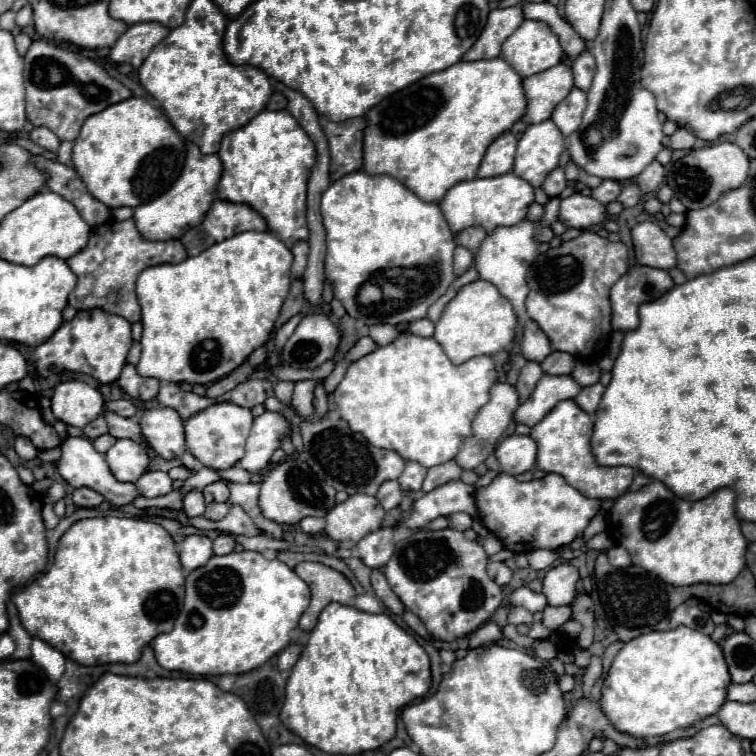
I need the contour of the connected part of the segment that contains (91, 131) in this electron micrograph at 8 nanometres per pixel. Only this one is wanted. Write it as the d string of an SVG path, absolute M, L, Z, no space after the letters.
M128 98L90 116L74 142L72 162L88 192L108 208L140 206L162 196L180 176L186 140L148 98Z

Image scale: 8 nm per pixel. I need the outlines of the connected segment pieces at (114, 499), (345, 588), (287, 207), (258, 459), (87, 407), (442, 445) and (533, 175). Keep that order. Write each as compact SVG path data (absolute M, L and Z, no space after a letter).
M68 436L66 440L62 440L62 458L58 462L58 470L62 474L62 478L72 486L72 488L92 488L96 492L100 492L112 506L126 506L126 504L132 504L136 496L140 496L136 484L132 482L120 482L116 480L116 476L112 474L112 470L108 468L108 462L104 458L104 454L96 452L92 442L84 436Z
M300 562L294 568L294 572L312 590L310 606L300 618L300 630L310 632L316 626L320 612L330 602L340 602L340 604L350 604L350 606L354 604L356 592L352 588L350 580L342 572L338 572L338 570L330 568L330 566L318 564L318 562Z
M288 110L260 112L246 126L230 132L222 140L218 156L224 166L218 184L218 196L222 200L252 206L288 248L308 238L306 182L316 162L316 146Z
M270 412L254 418L252 432L246 440L246 454L240 460L240 466L248 472L260 472L268 466L274 450L280 448L282 438L292 434L292 426L282 412Z
M68 380L54 388L52 412L58 420L68 426L84 428L96 416L102 414L104 398L102 394L80 380Z
M402 332L400 338L396 338L392 344L382 346L382 348L376 348L372 354L368 354L368 356L360 358L358 362L354 362L354 364L348 368L344 380L336 386L336 390L334 390L334 400L336 400L336 408L340 410L340 416L350 424L350 428L352 428L354 432L360 432L372 446L376 446L376 448L386 448L386 450L394 450L394 452L398 452L400 456L404 456L406 460L414 460L414 462L430 468L430 466L438 466L438 464L444 464L444 462L456 458L462 440L468 438L468 436L472 436L472 420L474 420L476 412L478 412L484 404L488 404L488 400L490 400L490 388L492 388L494 382L496 382L496 366L494 366L494 360L492 360L490 356L476 356L476 358L466 360L464 364L452 364L452 362L448 360L448 356L444 354L444 350L440 348L440 344L438 344L434 338L422 338L422 336L414 336L414 334L410 334L410 332Z
M552 120L530 124L518 142L512 172L528 180L532 186L540 186L544 178L558 168L558 158L564 148L566 138L556 124L552 124Z

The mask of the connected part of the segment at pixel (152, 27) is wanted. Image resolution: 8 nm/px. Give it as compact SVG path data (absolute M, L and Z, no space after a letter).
M142 22L130 26L110 50L110 60L116 64L132 64L138 68L148 52L168 36L168 28L158 22Z

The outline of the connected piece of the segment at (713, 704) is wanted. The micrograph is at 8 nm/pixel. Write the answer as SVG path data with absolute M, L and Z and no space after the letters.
M678 626L666 632L648 632L624 644L624 648L616 654L610 672L602 686L600 706L608 720L630 736L648 738L648 736L664 736L676 728L688 728L706 716L712 716L726 702L730 676L728 666L722 654L722 648L706 634Z

